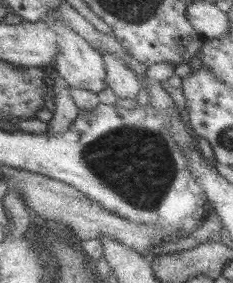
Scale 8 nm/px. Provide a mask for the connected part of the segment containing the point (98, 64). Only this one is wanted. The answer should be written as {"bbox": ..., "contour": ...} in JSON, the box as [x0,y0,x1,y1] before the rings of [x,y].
{"bbox":[41,17,109,92],"contour":[[[51,17],[41,18],[46,26],[57,33],[58,44],[61,47],[55,69],[62,78],[69,80],[73,87],[85,88],[94,92],[102,92],[109,86],[109,68],[100,50],[94,48],[84,37],[81,37],[66,21]]]}

